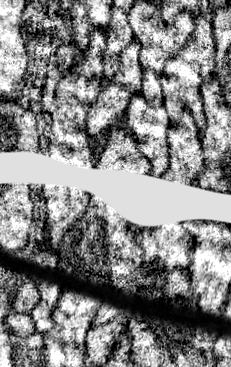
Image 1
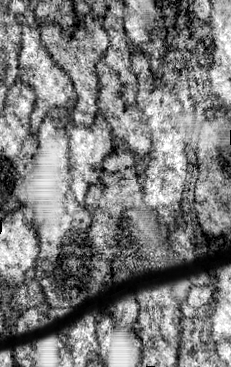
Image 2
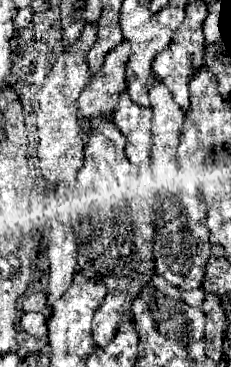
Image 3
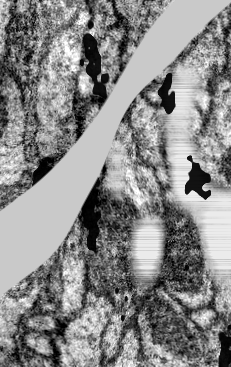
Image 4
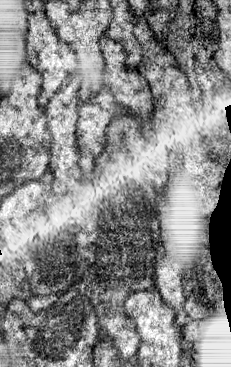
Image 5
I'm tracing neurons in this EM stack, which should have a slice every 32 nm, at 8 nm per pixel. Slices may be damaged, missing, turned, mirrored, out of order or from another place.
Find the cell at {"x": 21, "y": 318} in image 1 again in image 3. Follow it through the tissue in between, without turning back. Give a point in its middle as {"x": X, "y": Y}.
{"x": 36, "y": 323}

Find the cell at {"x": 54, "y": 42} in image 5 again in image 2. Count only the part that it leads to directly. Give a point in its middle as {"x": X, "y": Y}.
{"x": 38, "y": 72}

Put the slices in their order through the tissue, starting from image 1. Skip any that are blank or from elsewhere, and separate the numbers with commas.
1, 2, 5, 3, 4

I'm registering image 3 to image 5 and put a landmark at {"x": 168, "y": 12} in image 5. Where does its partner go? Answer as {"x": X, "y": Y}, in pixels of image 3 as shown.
{"x": 61, "y": 21}

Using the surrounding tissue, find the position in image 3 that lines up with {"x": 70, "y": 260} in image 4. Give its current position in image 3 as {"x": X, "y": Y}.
{"x": 58, "y": 236}

